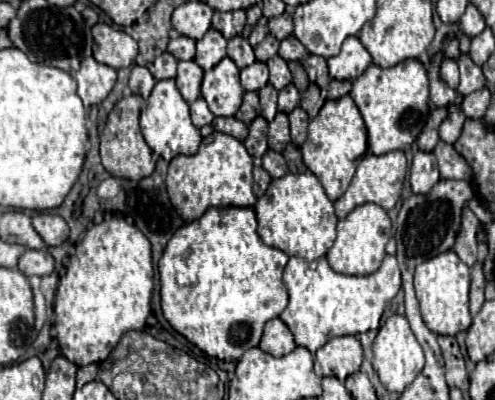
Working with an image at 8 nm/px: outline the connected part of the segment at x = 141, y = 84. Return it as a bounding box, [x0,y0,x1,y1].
[130,67,156,99]

